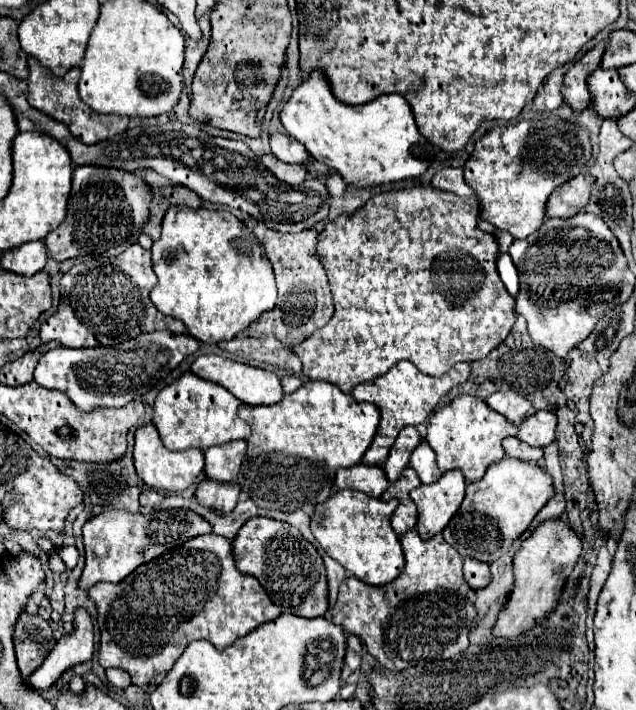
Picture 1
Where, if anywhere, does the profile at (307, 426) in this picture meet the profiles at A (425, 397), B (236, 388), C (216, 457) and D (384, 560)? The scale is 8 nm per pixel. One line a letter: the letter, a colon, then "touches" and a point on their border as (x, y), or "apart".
A: touches (377, 424)
B: touches (263, 404)
C: touches (241, 462)
D: touches (324, 501)

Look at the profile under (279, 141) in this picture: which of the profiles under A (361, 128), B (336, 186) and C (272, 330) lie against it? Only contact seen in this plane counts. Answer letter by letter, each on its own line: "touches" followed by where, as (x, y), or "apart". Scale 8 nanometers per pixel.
A: touches (300, 144)
B: apart
C: apart

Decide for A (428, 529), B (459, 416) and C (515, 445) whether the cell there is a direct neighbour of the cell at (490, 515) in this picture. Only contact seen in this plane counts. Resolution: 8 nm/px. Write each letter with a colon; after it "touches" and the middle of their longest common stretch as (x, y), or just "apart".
A: touches (457, 510)
B: touches (486, 469)
C: touches (521, 460)

